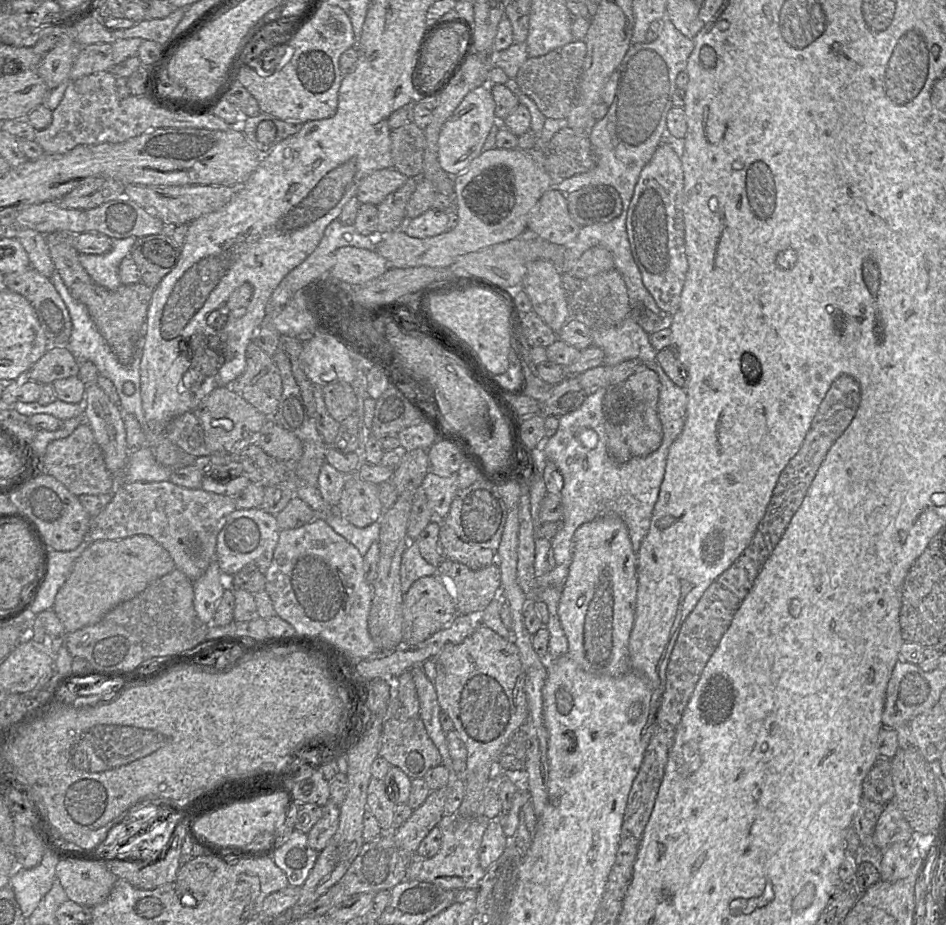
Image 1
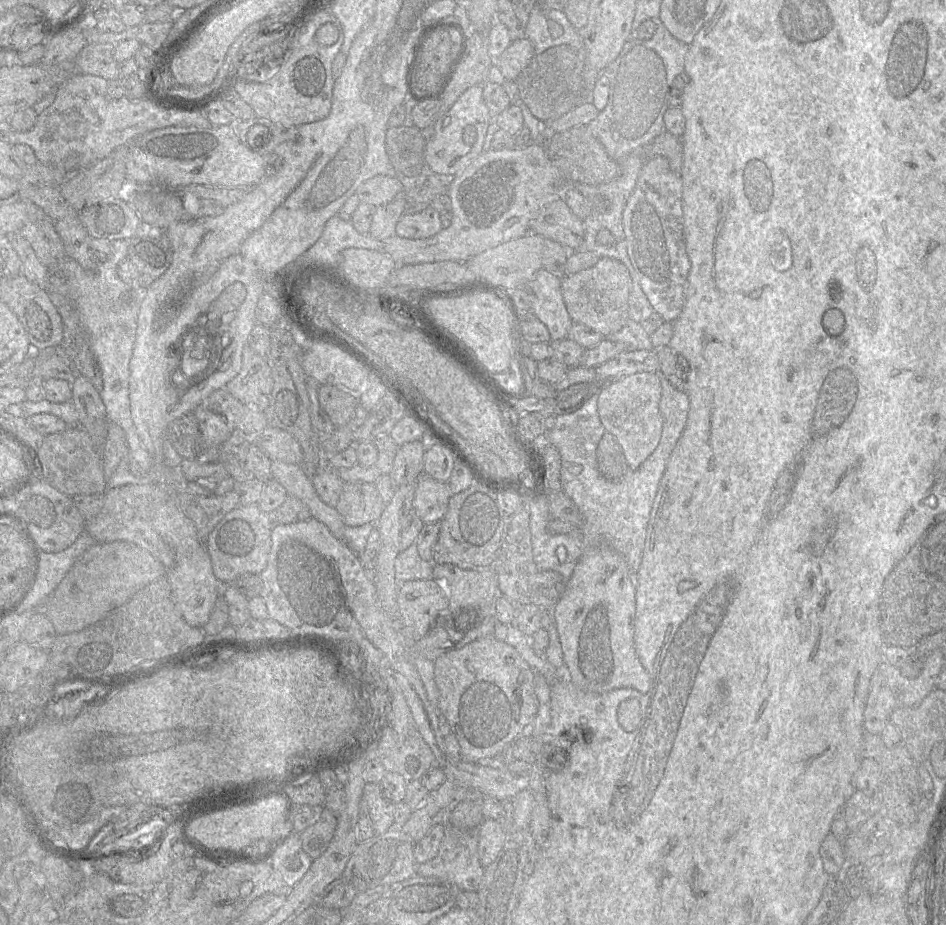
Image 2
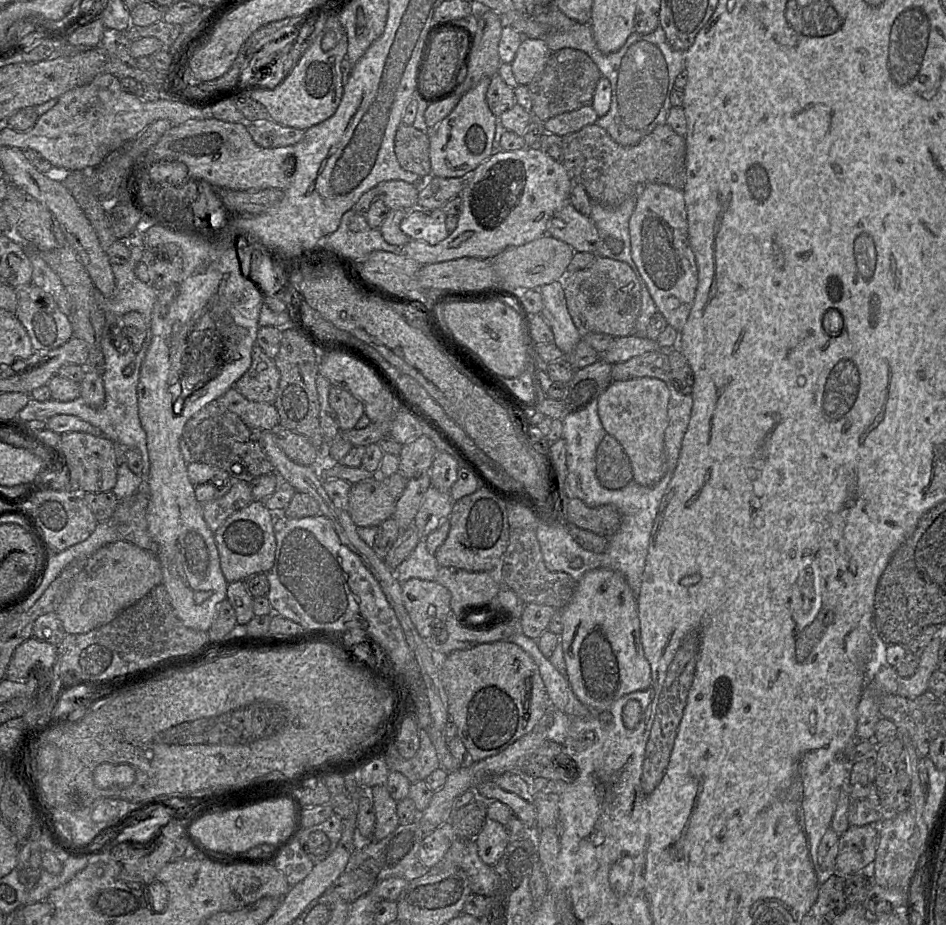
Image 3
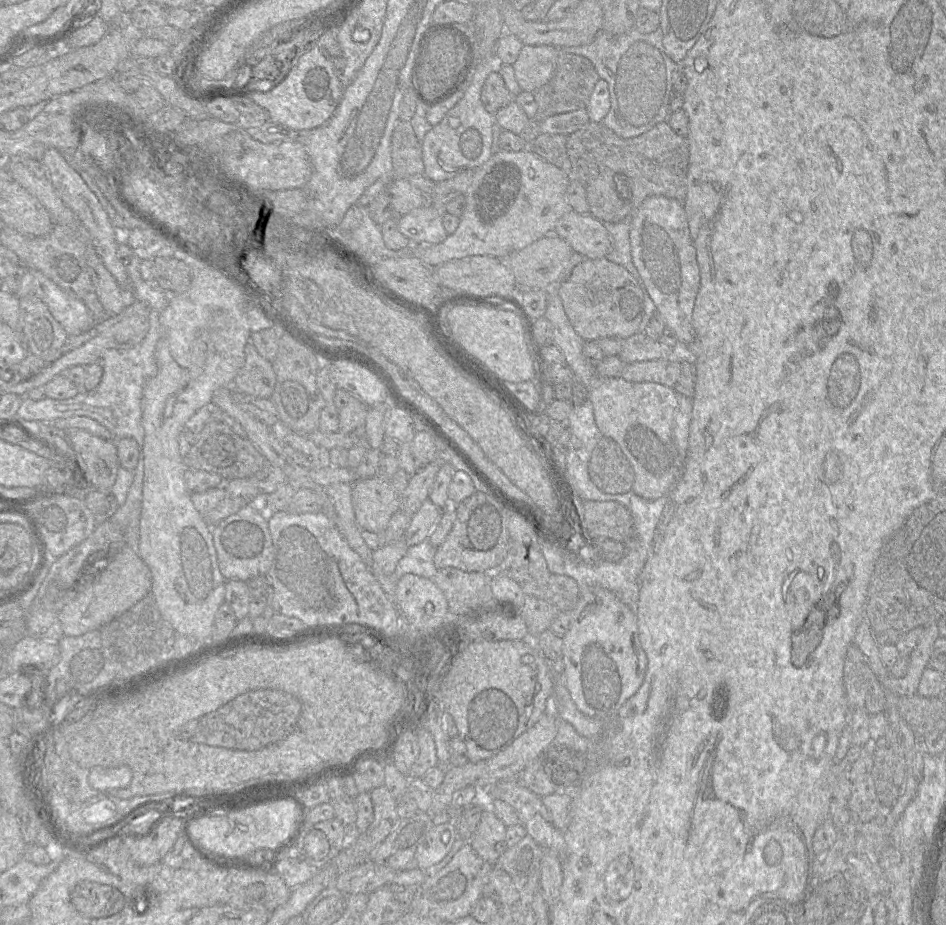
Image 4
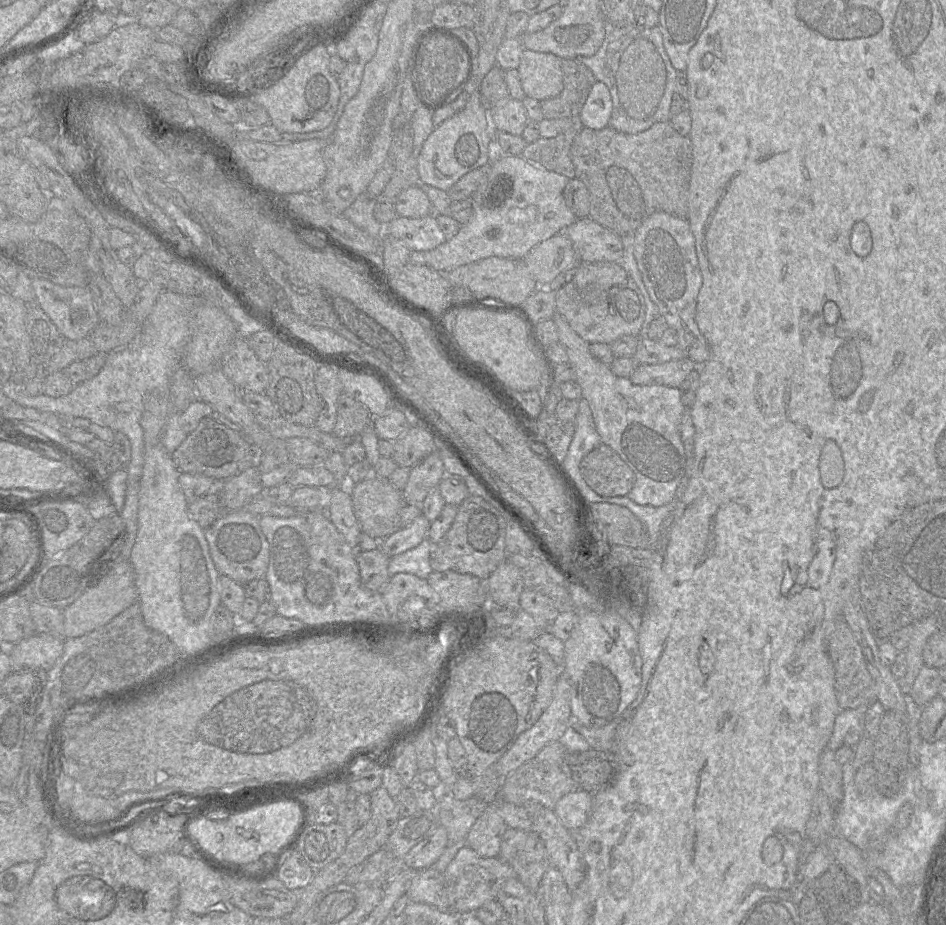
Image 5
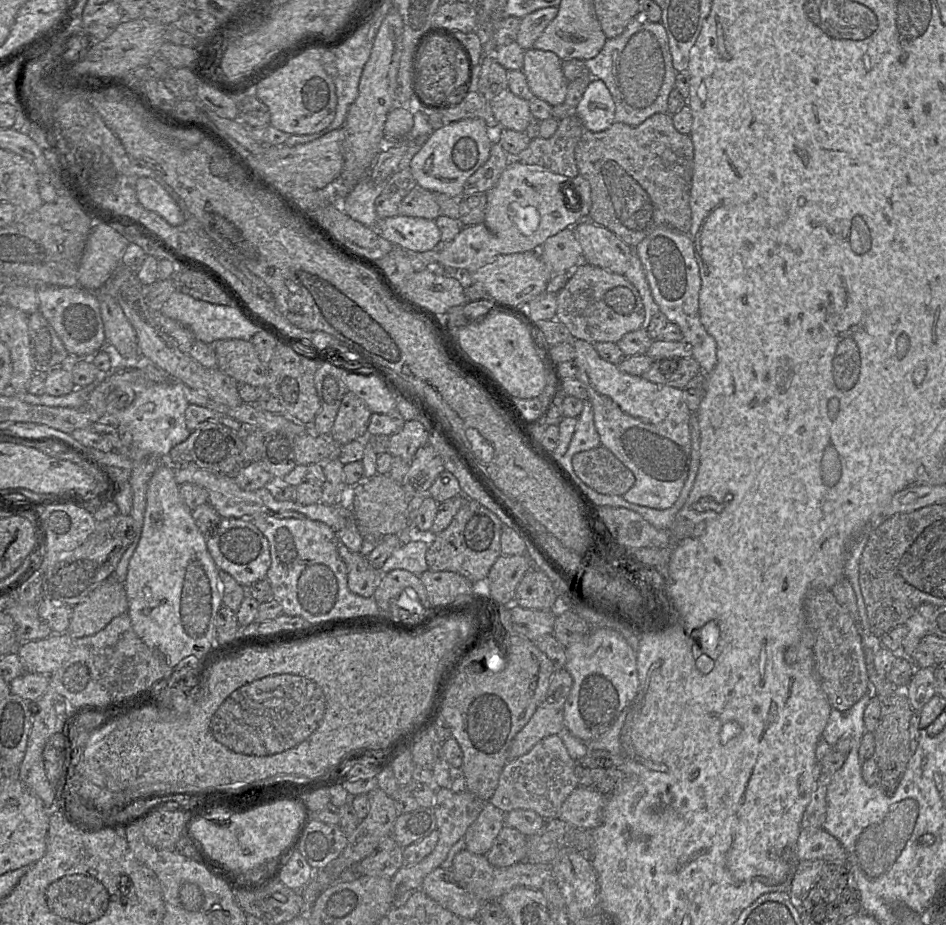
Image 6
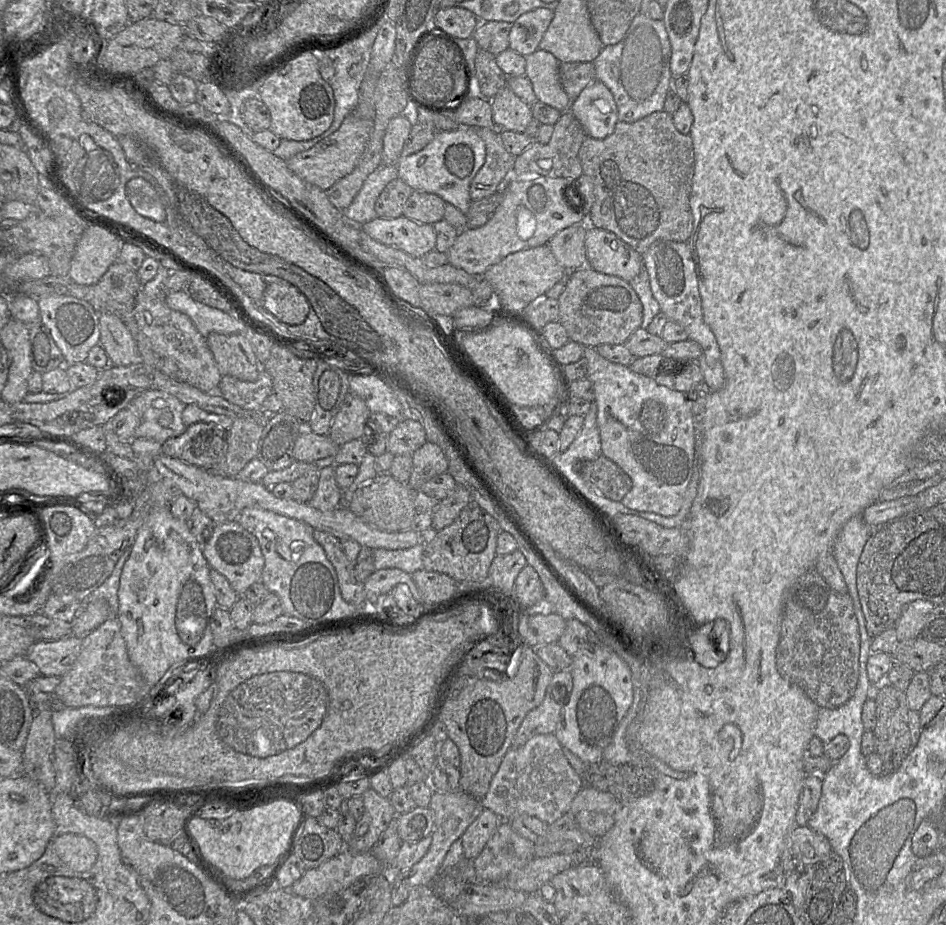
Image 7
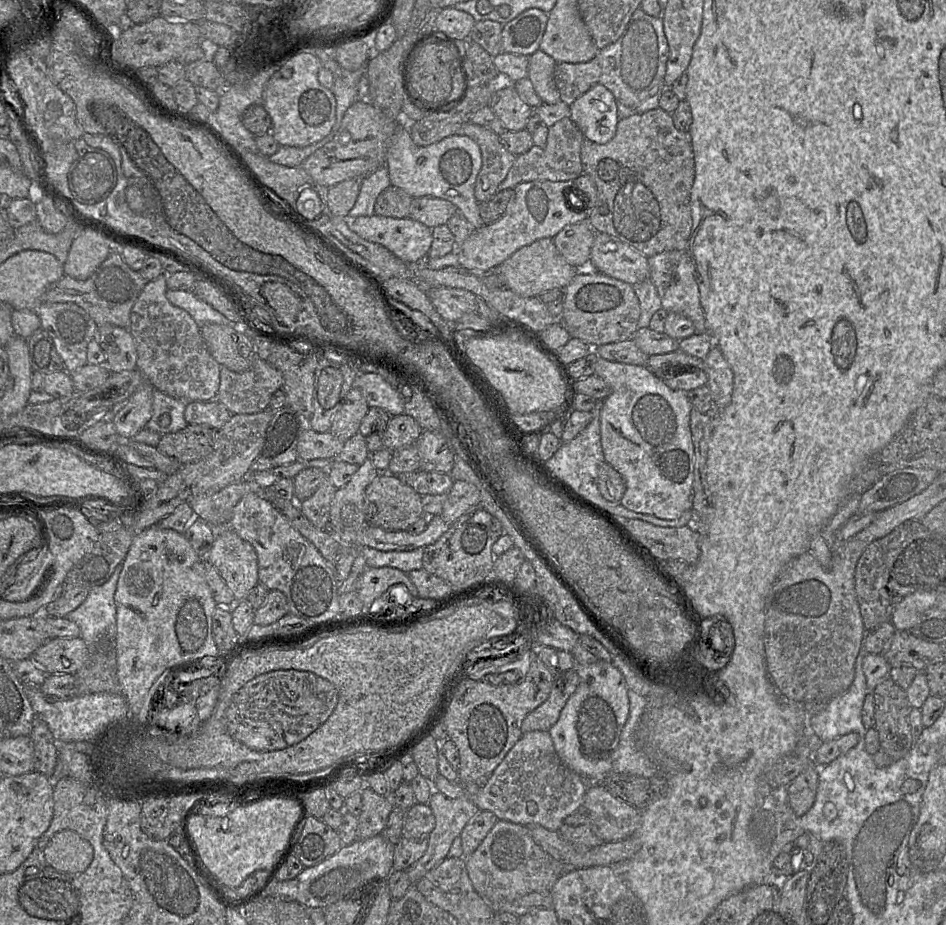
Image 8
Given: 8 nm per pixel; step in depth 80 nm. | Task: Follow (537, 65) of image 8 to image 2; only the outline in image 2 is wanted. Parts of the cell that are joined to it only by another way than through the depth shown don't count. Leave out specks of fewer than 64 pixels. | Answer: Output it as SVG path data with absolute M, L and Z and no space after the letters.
M527 38L512 41L510 46L494 61L506 81L516 81L519 74L535 56L534 46Z

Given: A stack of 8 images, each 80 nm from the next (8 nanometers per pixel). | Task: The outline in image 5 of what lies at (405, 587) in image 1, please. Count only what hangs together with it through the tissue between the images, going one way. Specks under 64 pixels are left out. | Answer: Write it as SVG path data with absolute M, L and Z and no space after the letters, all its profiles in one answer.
M426 537L418 546L390 558L388 565L390 577L398 573L409 573L421 579L427 579L433 571L430 556L434 545Z

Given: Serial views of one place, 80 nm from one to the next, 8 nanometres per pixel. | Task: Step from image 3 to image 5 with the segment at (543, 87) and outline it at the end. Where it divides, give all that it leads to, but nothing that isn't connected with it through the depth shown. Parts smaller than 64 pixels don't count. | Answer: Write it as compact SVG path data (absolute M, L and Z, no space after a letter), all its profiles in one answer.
M562 59L563 89L559 95L540 102L544 118L578 117L591 88L597 81L593 72L575 59Z

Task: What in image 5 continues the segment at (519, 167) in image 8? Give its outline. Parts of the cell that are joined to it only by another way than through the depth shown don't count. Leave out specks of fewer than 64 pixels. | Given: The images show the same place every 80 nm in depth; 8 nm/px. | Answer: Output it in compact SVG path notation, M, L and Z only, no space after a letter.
M568 129L552 138L539 137L526 145L521 156L531 164L561 174L568 179L575 178L570 147L577 133L575 129Z

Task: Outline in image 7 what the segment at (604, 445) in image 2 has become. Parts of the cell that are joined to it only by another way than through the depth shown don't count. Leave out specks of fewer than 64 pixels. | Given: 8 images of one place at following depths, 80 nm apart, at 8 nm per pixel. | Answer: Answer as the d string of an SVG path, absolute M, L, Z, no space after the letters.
M601 455L594 461L576 461L575 470L589 481L600 495L620 502L632 487L631 478L613 461Z

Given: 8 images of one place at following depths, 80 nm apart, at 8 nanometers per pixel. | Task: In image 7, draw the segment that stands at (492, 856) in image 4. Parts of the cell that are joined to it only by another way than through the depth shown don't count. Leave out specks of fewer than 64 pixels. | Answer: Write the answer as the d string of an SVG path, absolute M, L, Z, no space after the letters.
M483 809L461 836L463 857L468 860L478 857L500 822L501 819L494 812Z

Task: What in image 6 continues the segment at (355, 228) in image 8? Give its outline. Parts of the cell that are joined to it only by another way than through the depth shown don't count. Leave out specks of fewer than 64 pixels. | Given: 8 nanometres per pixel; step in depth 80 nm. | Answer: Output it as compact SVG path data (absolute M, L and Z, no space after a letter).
M397 215L378 219L374 228L382 238L408 252L425 252L442 245L435 220Z

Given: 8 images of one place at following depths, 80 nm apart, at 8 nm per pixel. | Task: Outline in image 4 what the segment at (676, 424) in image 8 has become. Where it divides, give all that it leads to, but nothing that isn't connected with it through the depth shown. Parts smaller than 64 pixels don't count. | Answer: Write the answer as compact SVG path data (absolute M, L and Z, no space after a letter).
M557 289L546 291L548 304L544 317L553 327L553 342L564 354L575 380L586 387L595 422L602 436L614 440L633 467L635 479L631 490L648 500L662 497L681 476L682 462L672 438L674 418L678 410L678 393L673 388L658 383L637 383L621 377L599 376L596 366L589 364L583 356L585 341L571 325Z

